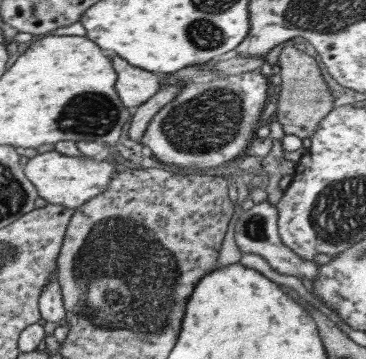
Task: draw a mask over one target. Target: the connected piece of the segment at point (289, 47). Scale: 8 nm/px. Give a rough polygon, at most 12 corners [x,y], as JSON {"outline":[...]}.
{"outline":[[280,49],[273,118],[284,134],[310,137],[332,109],[309,53]]}

